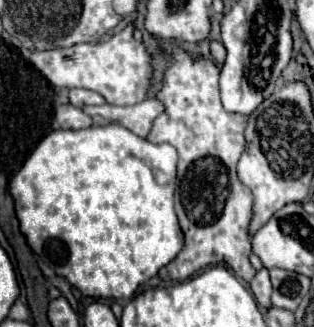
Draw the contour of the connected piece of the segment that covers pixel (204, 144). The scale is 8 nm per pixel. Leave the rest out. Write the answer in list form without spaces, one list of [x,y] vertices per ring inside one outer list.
[[[161,42],[163,54],[169,56],[169,66],[163,76],[163,86],[157,92],[157,100],[165,106],[163,114],[159,114],[153,122],[151,132],[147,134],[147,140],[153,144],[163,144],[169,142],[171,146],[177,148],[179,152],[179,172],[177,172],[177,188],[175,188],[175,212],[179,218],[179,224],[185,232],[185,246],[183,250],[159,272],[163,280],[187,280],[195,272],[215,266],[215,264],[225,264],[233,268],[233,272],[243,278],[245,282],[251,282],[255,276],[255,270],[249,262],[251,254],[251,240],[249,240],[249,222],[253,218],[253,194],[247,186],[243,186],[237,178],[235,166],[245,150],[245,126],[247,126],[247,116],[243,114],[231,114],[221,106],[219,100],[219,68],[199,56],[199,54],[189,54],[177,44]]]

